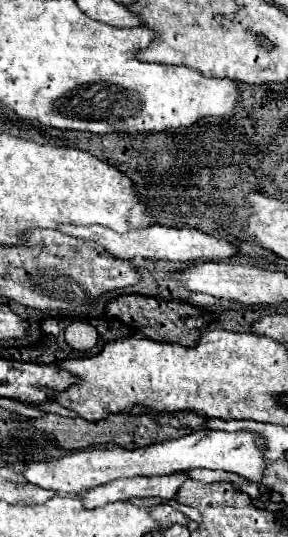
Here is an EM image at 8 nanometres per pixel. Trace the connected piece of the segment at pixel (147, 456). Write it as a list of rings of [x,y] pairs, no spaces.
[[[201,429],[193,431],[191,435],[171,439],[171,441],[161,441],[153,443],[141,449],[123,449],[123,447],[113,447],[109,449],[85,449],[85,451],[73,451],[61,459],[53,461],[39,461],[39,463],[29,463],[23,469],[23,477],[43,489],[51,489],[57,495],[63,497],[75,497],[77,493],[115,481],[119,477],[137,477],[137,475],[169,475],[175,471],[187,471],[187,469],[223,469],[237,473],[245,477],[251,483],[257,483],[261,489],[262,501],[268,501],[271,497],[269,487],[261,485],[263,481],[263,471],[265,471],[265,447],[263,439],[259,433],[253,433],[249,429],[241,431],[211,431],[211,429]]]

